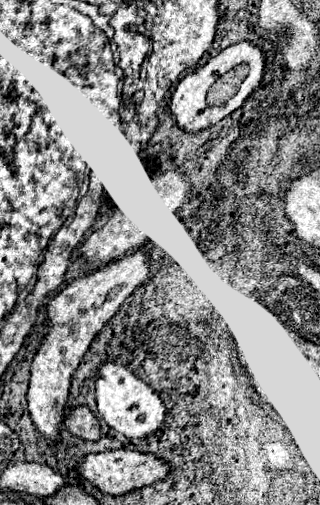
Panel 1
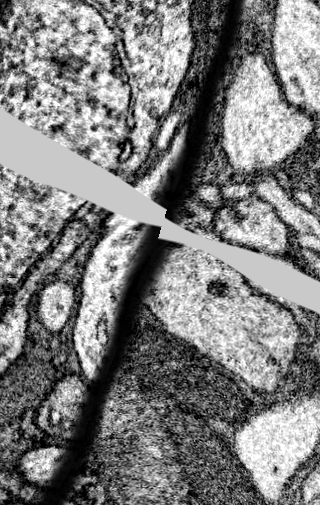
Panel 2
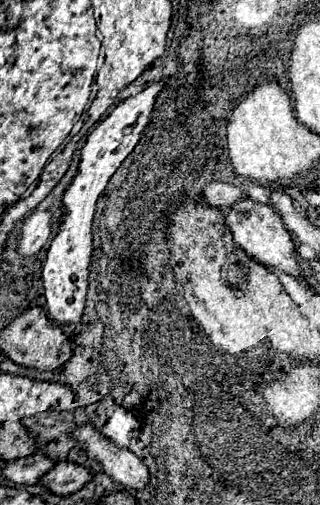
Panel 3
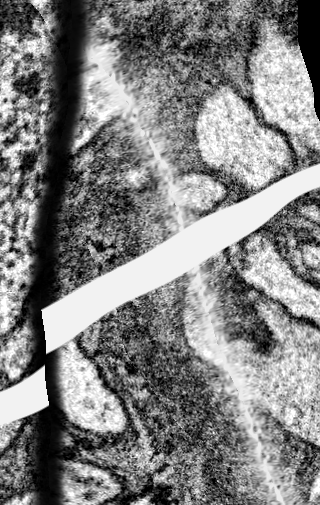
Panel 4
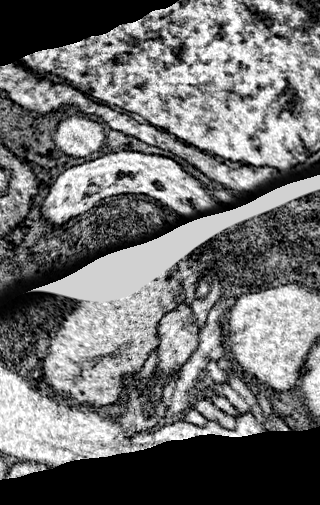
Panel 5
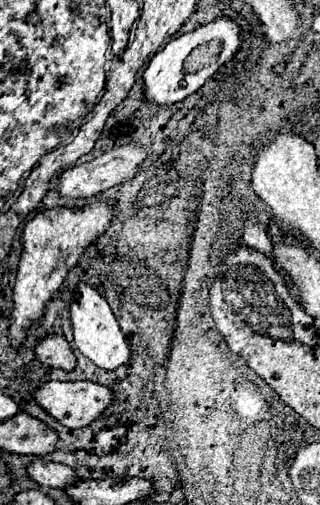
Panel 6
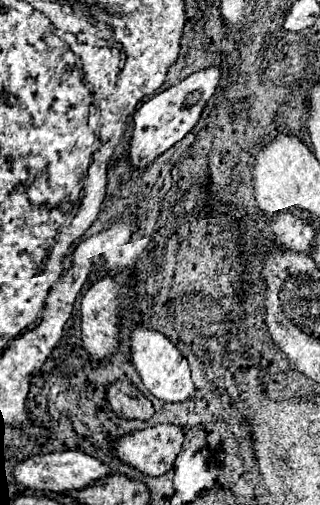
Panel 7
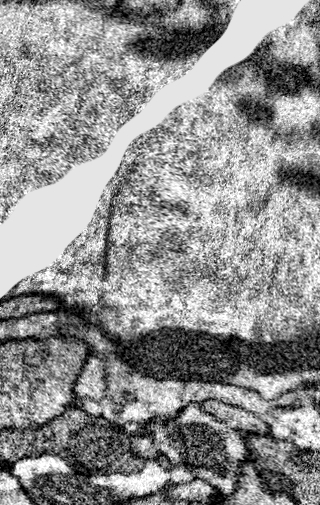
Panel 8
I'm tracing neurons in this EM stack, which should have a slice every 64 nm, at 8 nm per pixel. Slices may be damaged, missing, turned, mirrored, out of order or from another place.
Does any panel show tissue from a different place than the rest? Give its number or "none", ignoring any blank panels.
8

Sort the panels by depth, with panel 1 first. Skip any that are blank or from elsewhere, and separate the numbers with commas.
1, 6, 7, 4, 3, 2, 5

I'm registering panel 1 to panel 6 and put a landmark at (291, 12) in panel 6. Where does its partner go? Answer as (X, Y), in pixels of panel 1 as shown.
(298, 25)

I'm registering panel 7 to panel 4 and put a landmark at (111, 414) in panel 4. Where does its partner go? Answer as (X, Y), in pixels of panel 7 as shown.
(171, 378)

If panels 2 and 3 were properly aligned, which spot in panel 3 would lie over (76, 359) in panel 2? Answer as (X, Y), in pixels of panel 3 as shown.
(42, 289)

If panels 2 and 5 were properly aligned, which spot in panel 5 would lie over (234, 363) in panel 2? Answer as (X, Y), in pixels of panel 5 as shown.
(53, 353)

